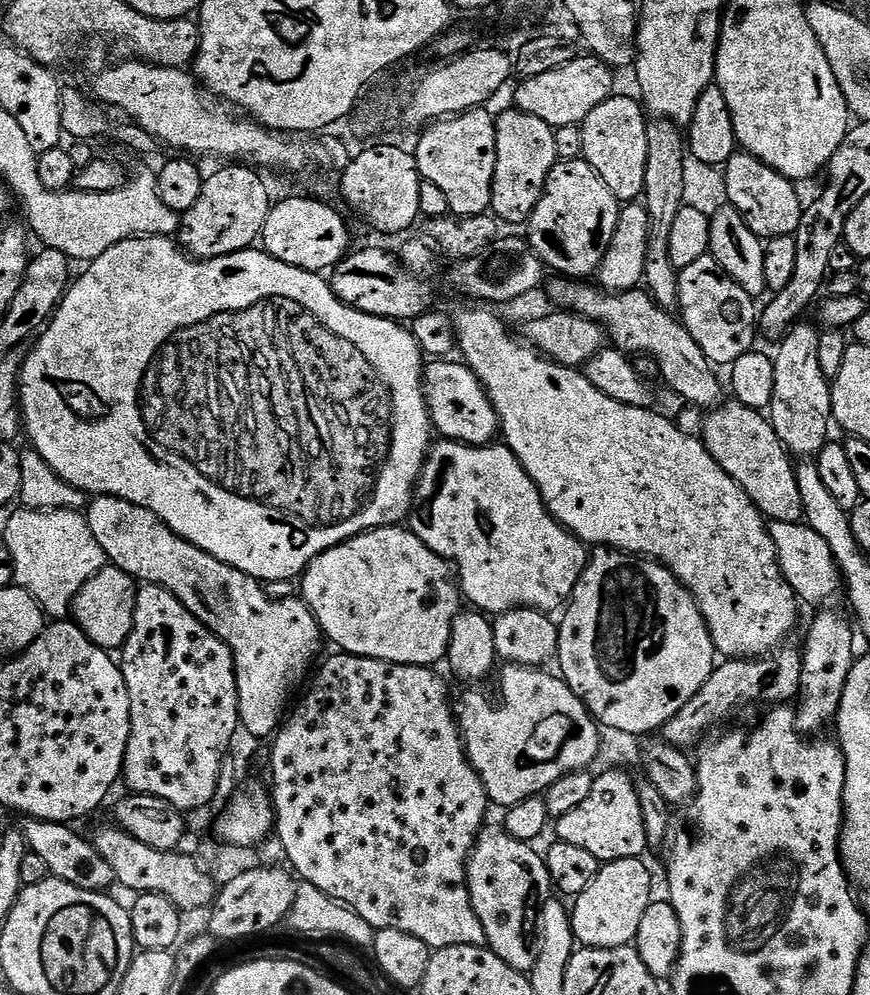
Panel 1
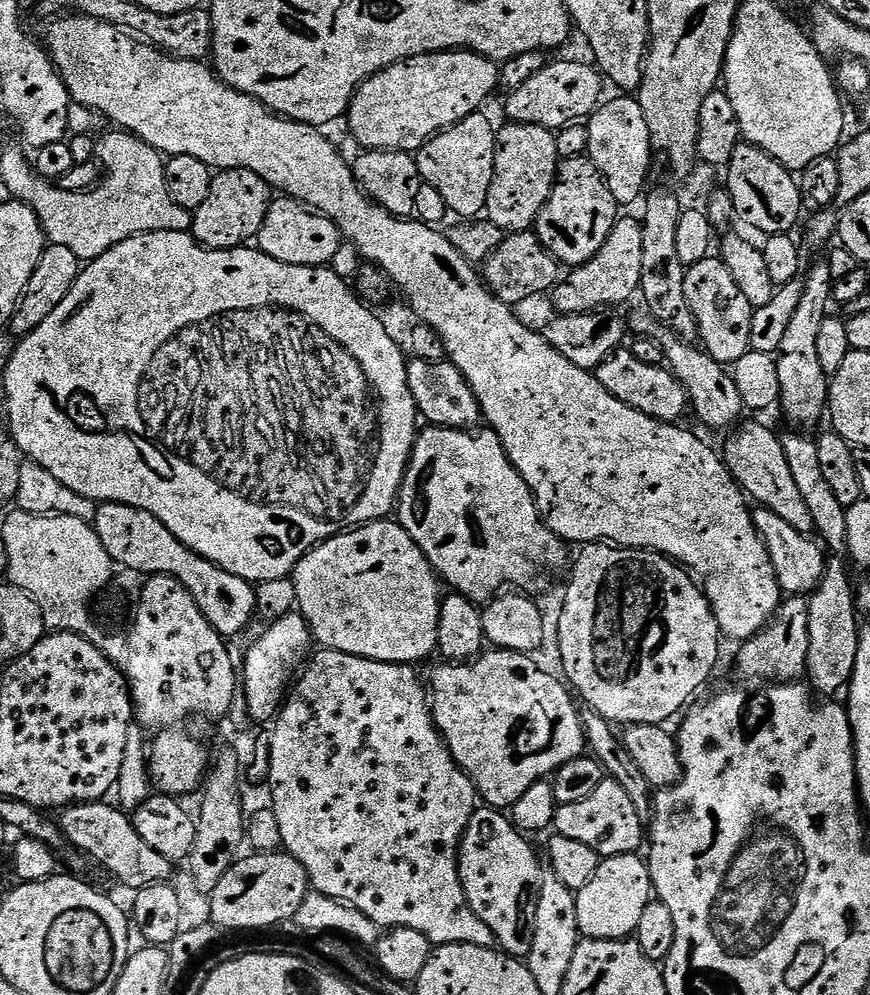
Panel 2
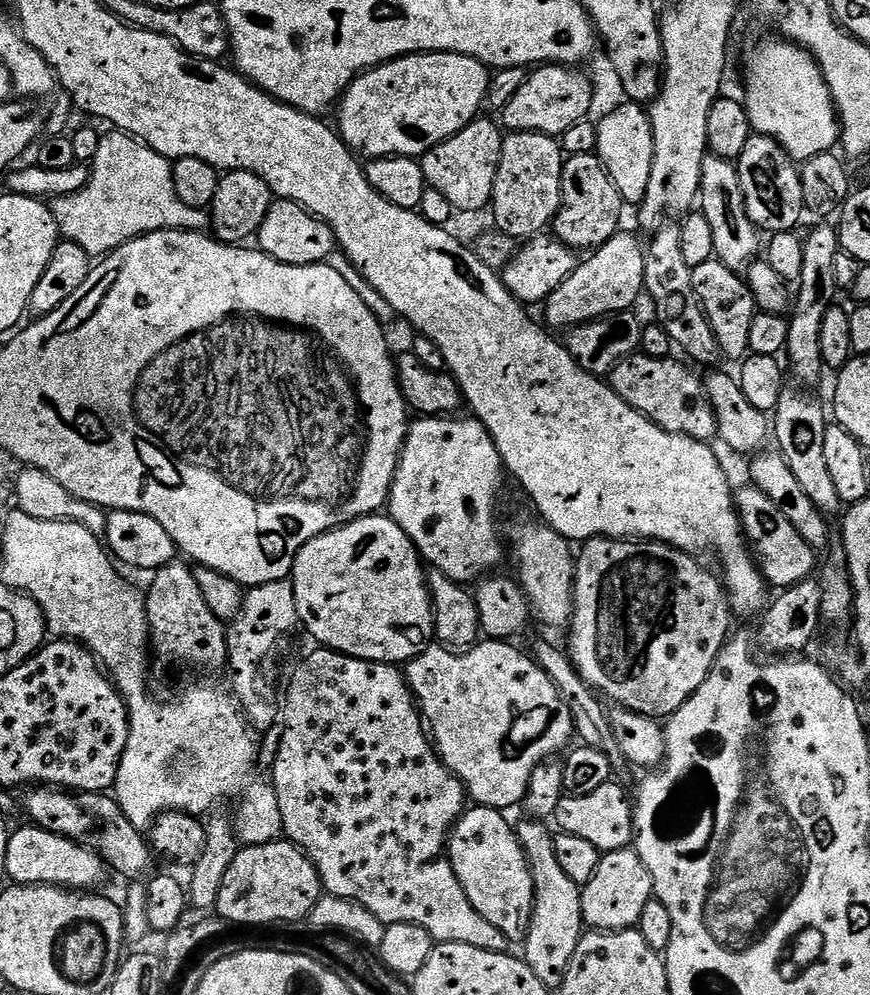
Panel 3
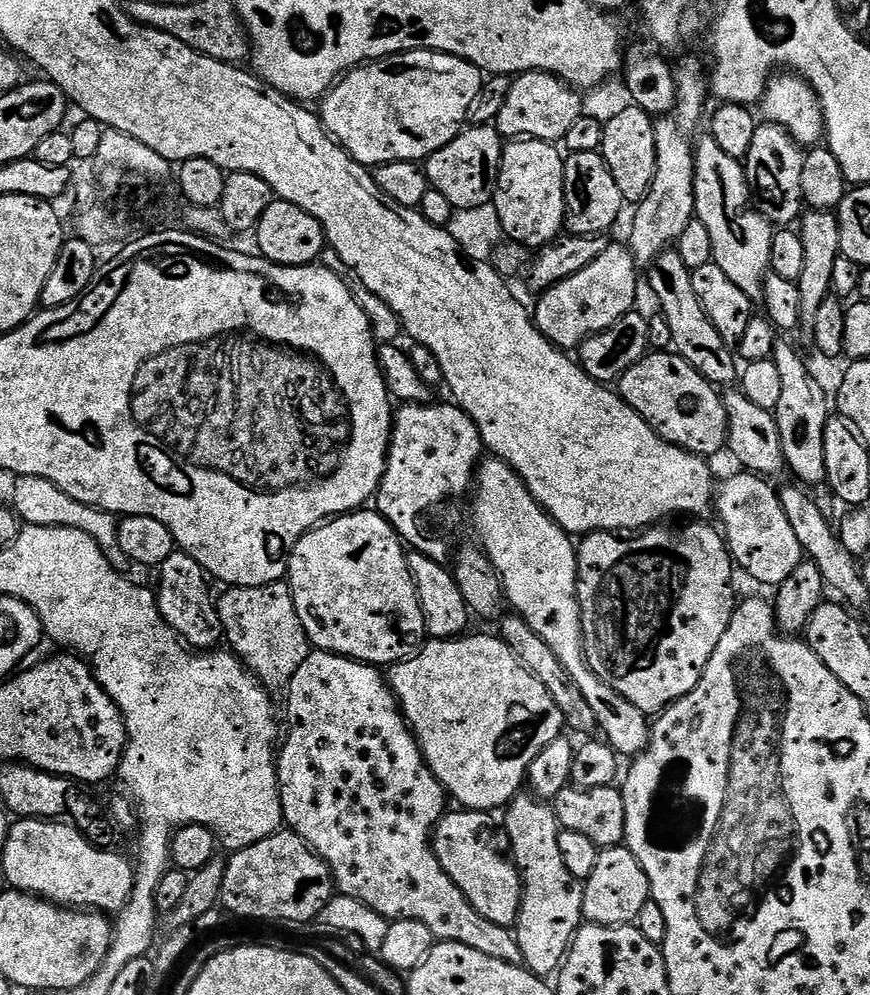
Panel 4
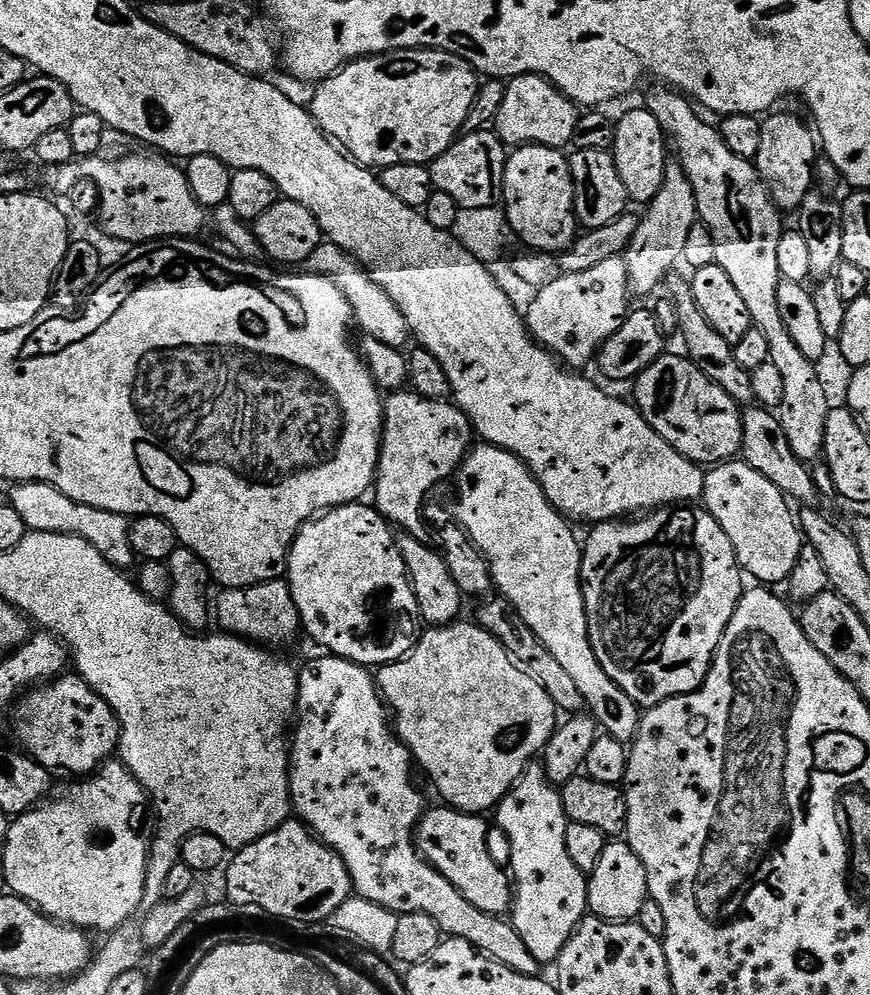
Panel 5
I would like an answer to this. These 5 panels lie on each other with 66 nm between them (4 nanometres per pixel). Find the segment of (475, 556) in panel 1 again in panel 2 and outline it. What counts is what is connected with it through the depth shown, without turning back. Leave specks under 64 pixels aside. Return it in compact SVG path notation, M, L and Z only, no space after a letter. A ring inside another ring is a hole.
M428 426L417 435L416 445L412 448L412 458L408 462L408 471L404 474L404 485L400 488L398 497L398 523L407 530L410 538L414 538L414 542L422 550L422 554L426 554L426 558L431 562L432 569L440 577L445 585L448 584L453 593L465 596L467 600L473 602L488 602L493 599L507 584L513 584L513 589L524 590L527 584L540 584L547 578L551 572L560 572L564 567L567 569L570 564L570 556L568 560L569 545L556 536L544 519L540 517L540 511L536 505L536 500L532 497L532 491L526 486L526 482L522 478L522 474L518 474L518 470L510 462L510 458L506 454L506 450L502 446L502 442L498 438L498 434L491 430L461 430L459 428L438 428Z

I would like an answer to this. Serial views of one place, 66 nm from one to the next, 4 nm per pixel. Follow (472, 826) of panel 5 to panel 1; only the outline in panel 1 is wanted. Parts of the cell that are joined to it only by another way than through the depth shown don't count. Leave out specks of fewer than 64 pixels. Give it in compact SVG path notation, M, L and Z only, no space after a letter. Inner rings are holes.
M485 823L476 835L476 844L472 848L472 855L468 857L468 893L472 899L474 910L486 930L487 947L491 948L502 962L506 962L514 970L531 973L536 961L537 913L544 901L553 895L552 879L548 873L548 866L543 855L535 852L531 843L514 838L499 823Z

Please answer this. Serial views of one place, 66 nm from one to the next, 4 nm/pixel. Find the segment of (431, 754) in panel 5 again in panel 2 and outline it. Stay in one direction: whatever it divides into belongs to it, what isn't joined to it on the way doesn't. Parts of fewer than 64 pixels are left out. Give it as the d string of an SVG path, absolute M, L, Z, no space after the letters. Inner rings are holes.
M488 650L471 662L441 663L441 668L432 676L432 684L430 680L430 703L437 731L443 736L450 754L456 760L456 765L471 778L472 785L476 787L479 799L487 807L497 810L511 809L512 805L518 802L518 798L522 798L522 794L526 794L526 790L530 790L530 786L534 786L538 781L551 777L563 764L585 755L586 752L584 724L580 720L581 709L579 707L576 708L577 701L574 699L573 693L566 687L563 679L560 679L561 681L555 680L550 673L543 672L532 660L535 659L531 655L522 652Z

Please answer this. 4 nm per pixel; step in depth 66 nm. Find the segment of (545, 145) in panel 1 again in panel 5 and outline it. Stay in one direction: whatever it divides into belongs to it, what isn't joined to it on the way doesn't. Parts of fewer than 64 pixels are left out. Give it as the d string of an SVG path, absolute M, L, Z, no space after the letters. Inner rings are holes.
M522 144L507 153L504 161L504 190L502 209L511 235L534 252L559 254L567 250L578 235L578 221L574 206L574 182L568 156L559 148L547 148L541 144Z

